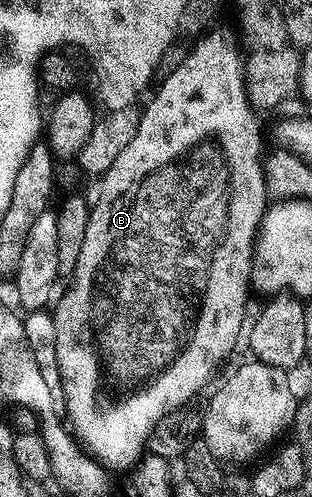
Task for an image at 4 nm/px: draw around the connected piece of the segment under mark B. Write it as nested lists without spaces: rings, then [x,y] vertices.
[[[208,34],[198,37],[189,47],[188,58],[164,75],[166,78],[161,82],[161,91],[141,110],[141,123],[131,144],[119,152],[115,164],[111,164],[109,171],[100,179],[101,191],[97,194],[97,203],[94,201],[89,211],[87,236],[83,236],[83,248],[68,283],[69,291],[62,296],[61,303],[60,298],[56,303],[57,355],[63,383],[63,406],[69,409],[68,425],[80,445],[108,469],[110,466],[113,470],[125,470],[128,466],[136,467],[142,461],[154,428],[165,416],[196,399],[193,397],[212,380],[217,366],[223,365],[225,357],[236,348],[237,337],[240,334],[242,337],[246,325],[245,305],[251,295],[253,252],[267,209],[261,126],[257,123],[258,115],[247,93],[245,58],[237,47],[238,39],[228,38],[225,34]]]

